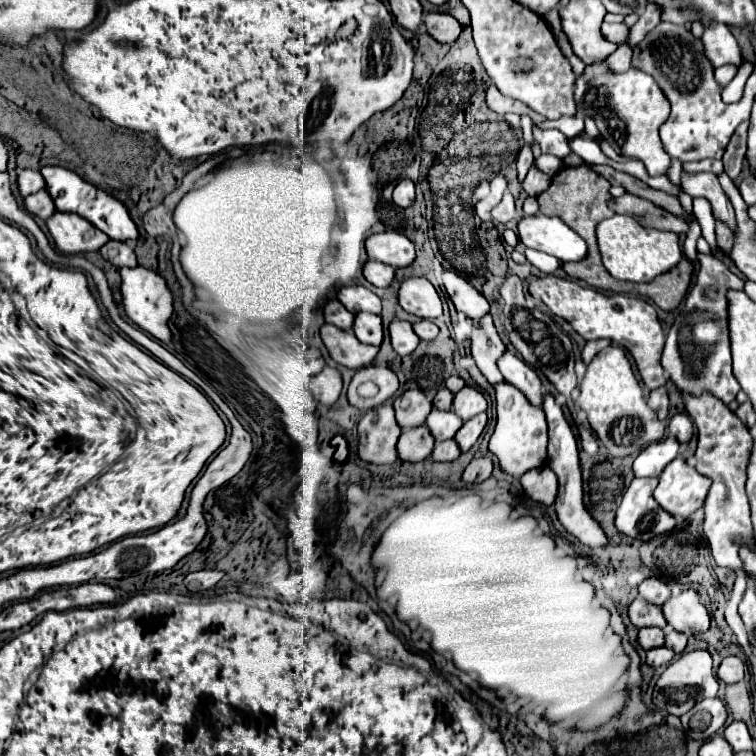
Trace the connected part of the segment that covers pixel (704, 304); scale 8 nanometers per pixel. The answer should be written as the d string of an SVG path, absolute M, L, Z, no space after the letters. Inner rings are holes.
M697 252L697 260L699 260L699 272L697 272L695 286L685 298L685 308L679 312L679 316L675 318L675 324L669 330L661 364L667 376L673 380L673 384L677 384L681 390L687 390L691 394L709 390L713 396L729 404L731 400L735 400L741 386L731 370L725 292L727 288L741 290L743 280L735 276L715 254ZM687 342L695 346L693 352L681 350L681 346L685 346Z

